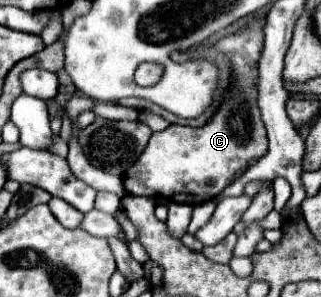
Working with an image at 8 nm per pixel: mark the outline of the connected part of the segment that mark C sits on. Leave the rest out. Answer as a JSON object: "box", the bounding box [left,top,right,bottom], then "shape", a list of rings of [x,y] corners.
{"box":[124,23,268,207],"shape":[[[260,23],[244,29],[240,35],[230,35],[216,43],[216,47],[234,63],[236,87],[232,87],[218,113],[204,127],[190,129],[170,125],[168,129],[154,133],[144,153],[124,175],[126,193],[158,193],[156,197],[196,207],[196,203],[204,203],[222,193],[236,175],[242,175],[248,169],[252,159],[264,157],[264,151],[268,151],[268,139],[256,105],[256,63],[260,59],[262,45],[264,31]]]}

